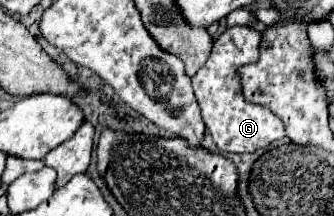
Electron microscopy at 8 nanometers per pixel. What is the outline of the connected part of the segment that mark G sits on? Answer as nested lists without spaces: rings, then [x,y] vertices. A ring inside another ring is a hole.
[[[230,27],[214,41],[206,65],[200,69],[198,75],[192,77],[194,97],[200,105],[206,129],[212,133],[214,143],[218,145],[220,151],[238,155],[254,153],[286,135],[282,121],[278,121],[278,117],[270,109],[248,103],[240,91],[240,81],[236,71],[238,67],[254,63],[258,59],[258,45],[260,45],[258,31],[250,27]]]

